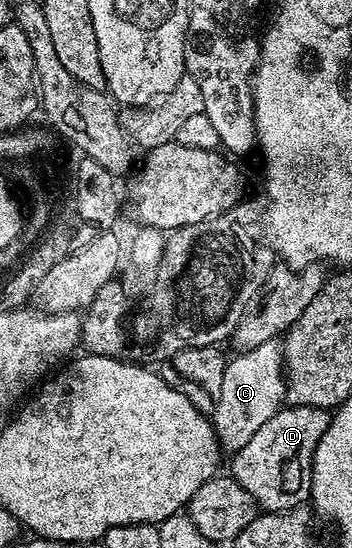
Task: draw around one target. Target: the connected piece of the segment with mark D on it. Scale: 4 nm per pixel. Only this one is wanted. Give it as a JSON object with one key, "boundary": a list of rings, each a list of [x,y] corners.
{"boundary":[[[289,406],[275,412],[243,448],[232,455],[231,477],[253,498],[262,511],[284,514],[308,503],[313,483],[313,453],[329,427],[330,411],[310,406]]]}

